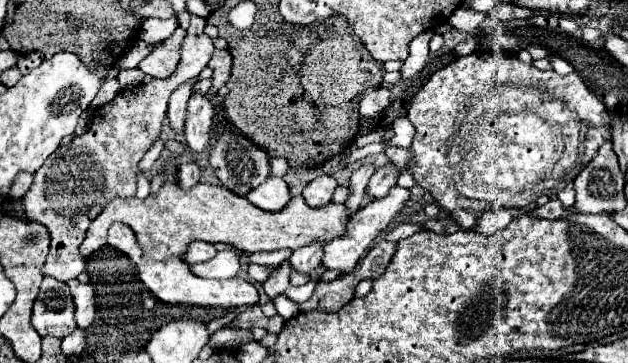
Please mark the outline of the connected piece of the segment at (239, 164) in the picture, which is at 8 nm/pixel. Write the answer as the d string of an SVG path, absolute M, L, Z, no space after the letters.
M223 133L219 141L213 141L211 153L209 153L209 163L213 165L221 185L239 197L247 197L249 191L253 191L255 187L259 187L263 181L271 177L269 159L271 157L263 149L259 149L255 143L251 143L247 137L239 133Z

